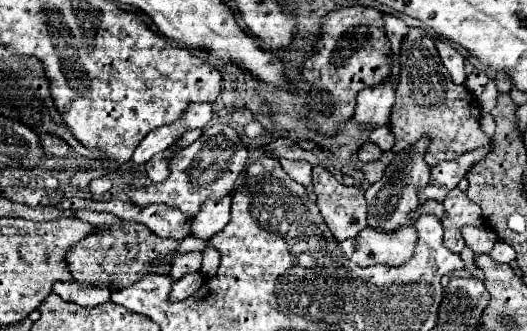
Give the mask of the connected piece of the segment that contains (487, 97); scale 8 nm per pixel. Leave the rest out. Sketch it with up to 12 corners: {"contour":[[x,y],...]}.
{"contour":[[489,80],[477,97],[481,113],[488,114],[497,104],[495,80]]}

